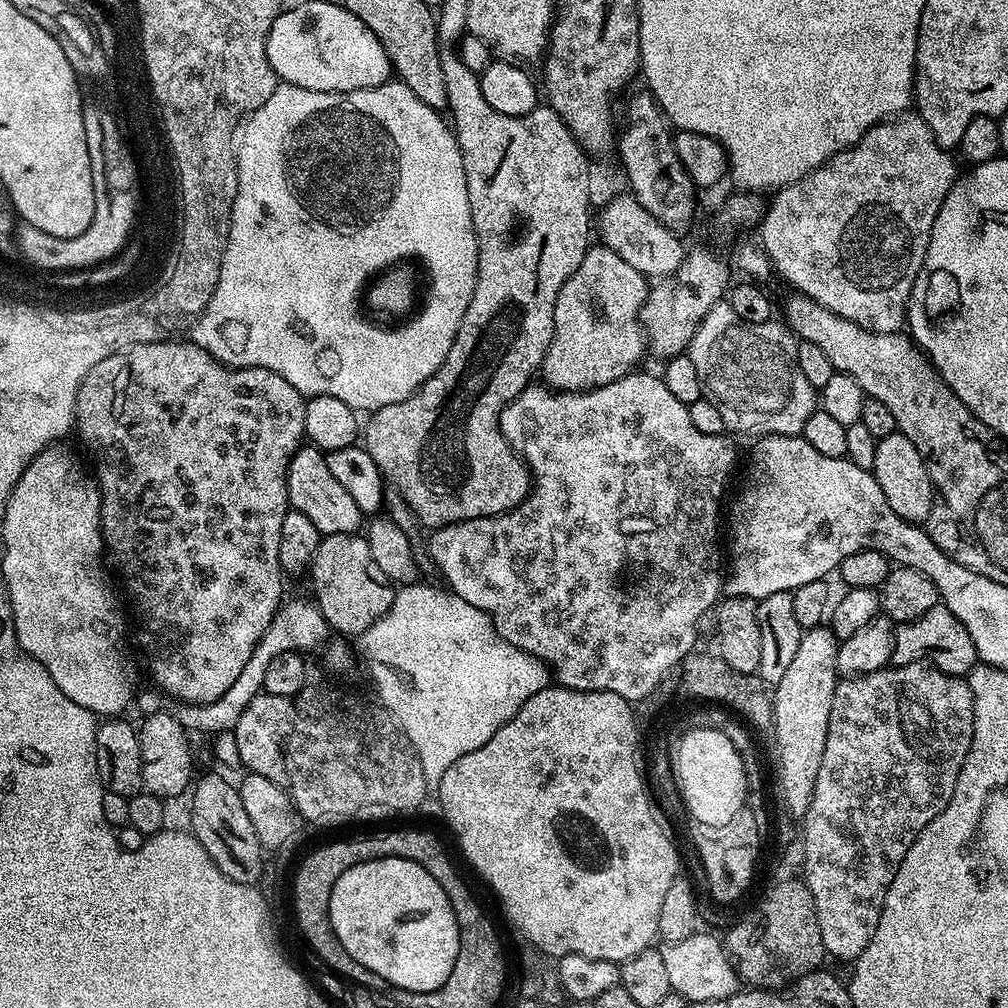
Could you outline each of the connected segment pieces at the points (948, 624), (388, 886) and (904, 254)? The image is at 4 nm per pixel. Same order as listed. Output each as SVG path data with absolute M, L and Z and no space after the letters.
M937 606L926 610L926 614L916 620L895 625L891 663L897 665L924 661L933 668L940 668L947 676L967 677L977 667L978 657L974 642L970 634L966 634L966 626L962 626L962 622L954 618L949 608Z
M397 859L364 864L364 868L356 868L356 872L342 877L336 896L332 896L332 920L336 920L336 932L340 932L340 940L348 944L348 952L360 956L368 968L376 968L376 972L388 976L388 985L393 989L428 992L442 987L454 969L459 932L450 900L432 875L418 864L404 864L404 860Z
M897 114L881 123L875 124L868 133L852 148L831 156L822 168L814 168L809 176L803 176L796 184L790 184L786 188L779 189L776 196L767 205L763 220L758 225L760 231L759 247L768 257L771 267L776 268L793 284L797 293L809 296L816 300L826 310L841 316L846 320L852 320L862 328L868 328L871 332L895 332L899 333L904 319L904 310L908 302L908 295L914 286L914 278L924 261L926 246L930 242L930 230L934 226L934 218L951 190L952 184L958 179L956 164L952 161L953 153L942 147L934 138L930 126L918 114Z

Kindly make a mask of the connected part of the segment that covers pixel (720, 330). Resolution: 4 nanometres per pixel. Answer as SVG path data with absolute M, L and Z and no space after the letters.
M726 302L715 304L703 317L699 323L692 329L692 340L689 341L686 354L690 358L690 362L694 362L694 370L698 370L698 382L703 399L709 400L711 404L718 410L718 414L722 414L722 422L725 429L736 432L749 432L752 438L762 436L798 436L801 435L806 426L806 418L810 418L810 414L817 411L818 408L818 392L810 386L810 382L806 382L806 377L802 375L802 370L798 367L796 358L797 337L793 336L791 331L783 323L769 322L766 324L747 324L738 318L738 314L734 314L734 310Z

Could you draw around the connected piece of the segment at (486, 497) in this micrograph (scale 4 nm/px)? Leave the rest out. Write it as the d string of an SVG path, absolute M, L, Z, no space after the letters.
M445 55L440 61L442 74L446 78L446 98L448 99L447 111L452 112L450 124L454 129L456 145L460 148L464 173L468 183L468 197L470 198L470 210L472 211L472 225L476 231L478 251L475 253L474 271L476 273L476 285L474 296L470 298L470 306L458 326L458 334L450 346L450 354L438 366L438 370L425 384L413 395L407 396L402 402L394 402L390 406L382 406L376 409L367 417L362 428L362 446L374 458L374 462L380 468L381 475L396 488L402 498L410 506L410 510L416 515L417 521L424 524L428 530L445 528L447 524L456 524L459 520L473 520L479 516L497 516L516 508L528 497L532 491L532 474L527 464L509 446L508 440L500 429L500 415L502 410L507 408L509 403L516 399L516 395L533 383L532 375L541 371L544 363L544 355L552 341L554 330L554 306L562 286L568 280L569 274L578 270L582 258L588 252L590 241L588 241L588 210L590 203L588 199L588 187L590 186L590 163L585 149L574 139L572 131L564 125L564 119L558 115L550 106L538 106L530 114L525 116L507 116L498 114L482 98L480 89L480 77L477 73L470 71L464 65L459 55Z

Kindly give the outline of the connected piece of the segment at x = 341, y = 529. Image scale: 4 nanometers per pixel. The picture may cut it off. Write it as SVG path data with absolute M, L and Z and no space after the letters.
M301 446L292 455L286 478L288 487L288 502L295 511L306 514L310 522L320 531L321 537L334 534L359 533L362 528L362 513L358 502L350 498L346 486L330 474L330 466L326 466L326 455L315 446Z

